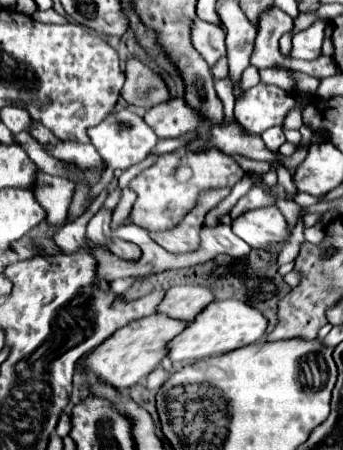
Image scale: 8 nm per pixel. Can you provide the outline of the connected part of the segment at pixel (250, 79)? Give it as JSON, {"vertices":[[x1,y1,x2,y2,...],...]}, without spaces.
{"vertices":[[249,66,249,68,243,72,243,78,239,80,239,86,243,86,243,90,247,90,247,88,255,86,257,82,259,82,259,72,257,72,257,68]]}

